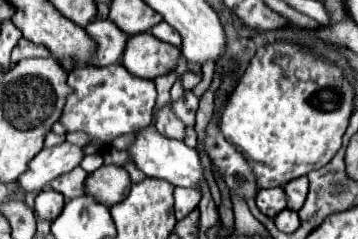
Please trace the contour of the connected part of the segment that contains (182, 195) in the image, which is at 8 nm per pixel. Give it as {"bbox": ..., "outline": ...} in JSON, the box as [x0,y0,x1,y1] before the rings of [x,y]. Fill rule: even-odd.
{"bbox":[174,188,202,220],"outline":[[[174,188],[174,210],[176,210],[176,218],[182,220],[188,212],[192,212],[198,202],[200,202],[202,194],[198,190],[188,190],[188,188]]]}

